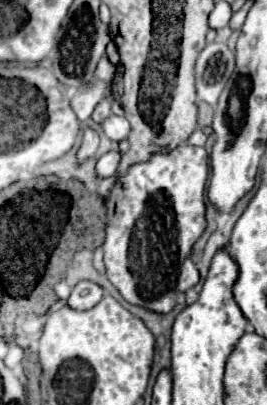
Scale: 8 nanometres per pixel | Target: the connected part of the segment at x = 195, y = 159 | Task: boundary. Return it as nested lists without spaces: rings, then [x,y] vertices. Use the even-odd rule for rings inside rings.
[[[179,145],[171,153],[157,153],[147,163],[129,167],[127,175],[119,177],[107,197],[107,229],[105,229],[105,267],[107,279],[117,287],[121,297],[131,305],[141,305],[153,313],[169,313],[175,309],[175,289],[181,263],[191,253],[191,247],[205,231],[205,183],[209,177],[207,151],[203,147]]]

